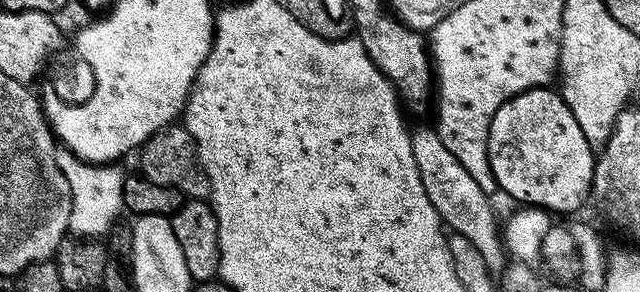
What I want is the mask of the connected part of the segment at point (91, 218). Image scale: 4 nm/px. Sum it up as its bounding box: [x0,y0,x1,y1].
[56,151,125,239]

